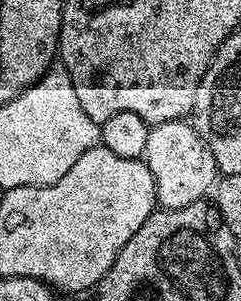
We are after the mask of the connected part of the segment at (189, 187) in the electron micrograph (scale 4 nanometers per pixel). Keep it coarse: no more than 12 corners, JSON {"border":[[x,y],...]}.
{"border":[[190,121],[151,127],[155,201],[204,201],[219,169]]}

